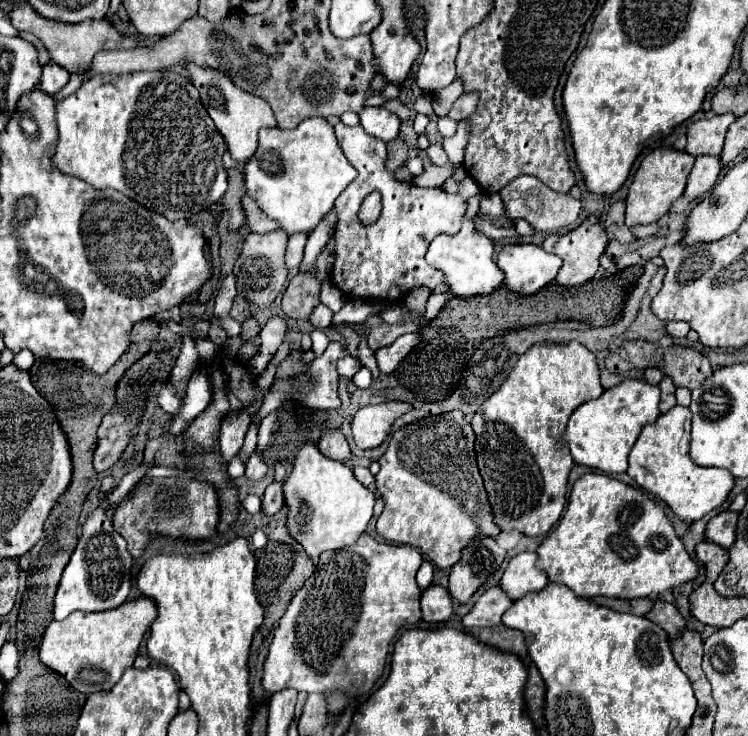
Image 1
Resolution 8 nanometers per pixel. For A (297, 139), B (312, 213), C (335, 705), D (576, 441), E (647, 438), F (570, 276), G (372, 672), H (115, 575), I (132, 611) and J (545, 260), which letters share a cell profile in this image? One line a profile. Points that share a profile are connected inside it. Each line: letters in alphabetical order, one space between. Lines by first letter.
A B
C G
D
E
F
H
I
J

